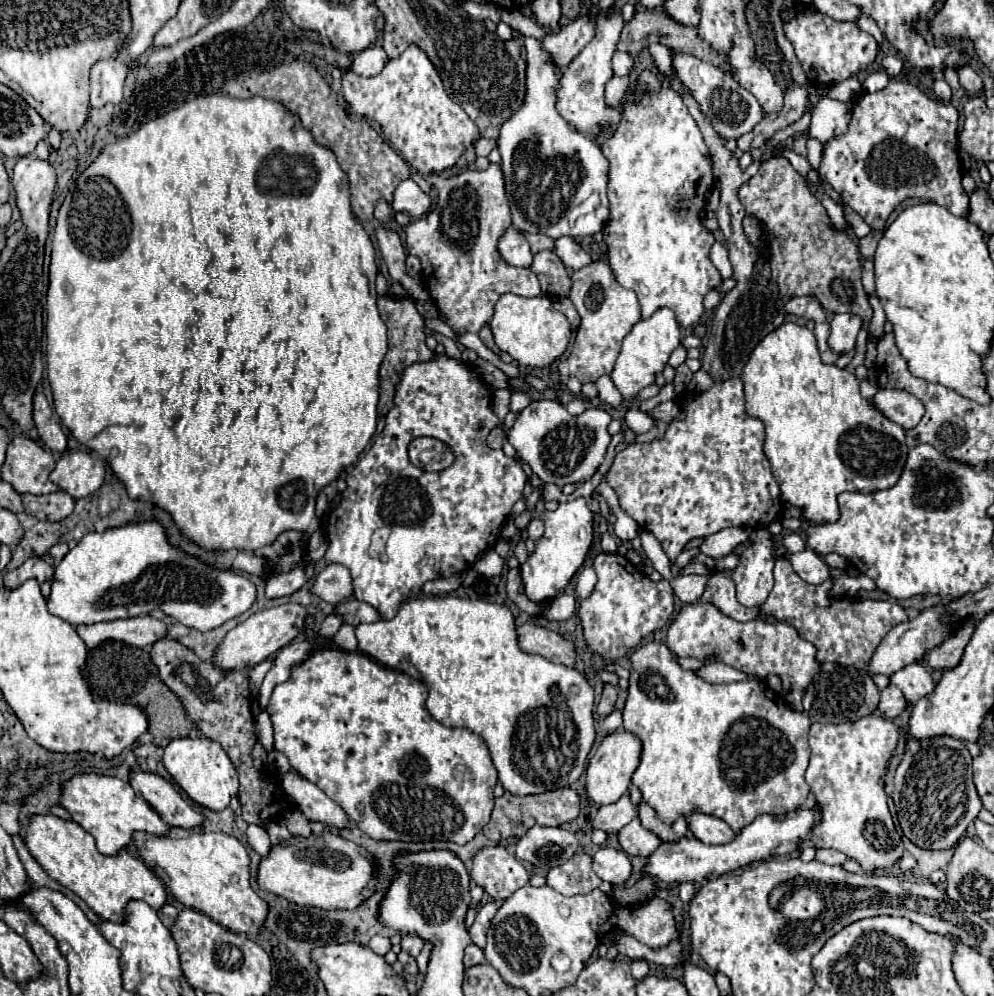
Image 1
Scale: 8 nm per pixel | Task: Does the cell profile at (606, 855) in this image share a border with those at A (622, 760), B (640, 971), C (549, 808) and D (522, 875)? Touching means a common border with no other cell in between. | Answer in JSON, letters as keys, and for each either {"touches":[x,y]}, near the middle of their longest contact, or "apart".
{"A":"apart","B":"apart","C":"apart","D":"apart"}

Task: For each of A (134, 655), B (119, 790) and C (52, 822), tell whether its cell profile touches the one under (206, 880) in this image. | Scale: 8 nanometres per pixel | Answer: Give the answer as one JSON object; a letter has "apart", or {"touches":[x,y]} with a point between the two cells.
{"A":"apart","B":{"touches":[147,832]},"C":{"touches":[151,869]}}

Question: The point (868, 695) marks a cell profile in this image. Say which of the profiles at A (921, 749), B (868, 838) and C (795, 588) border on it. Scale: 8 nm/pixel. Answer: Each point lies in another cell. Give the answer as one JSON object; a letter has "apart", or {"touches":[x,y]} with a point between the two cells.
{"A":"apart","B":{"touches":[844,721]},"C":{"touches":[844,665]}}

